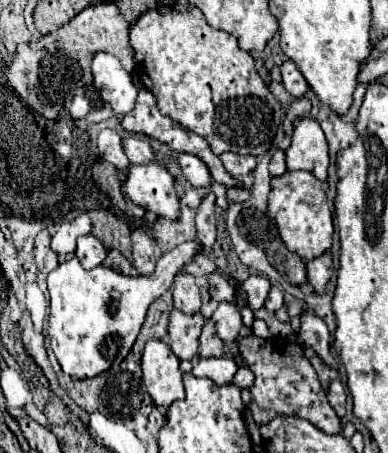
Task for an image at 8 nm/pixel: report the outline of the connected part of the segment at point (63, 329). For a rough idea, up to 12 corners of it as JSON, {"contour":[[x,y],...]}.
{"contour":[[201,243],[161,255],[151,277],[77,259],[47,275],[47,335],[63,373],[121,363],[149,305]]}

